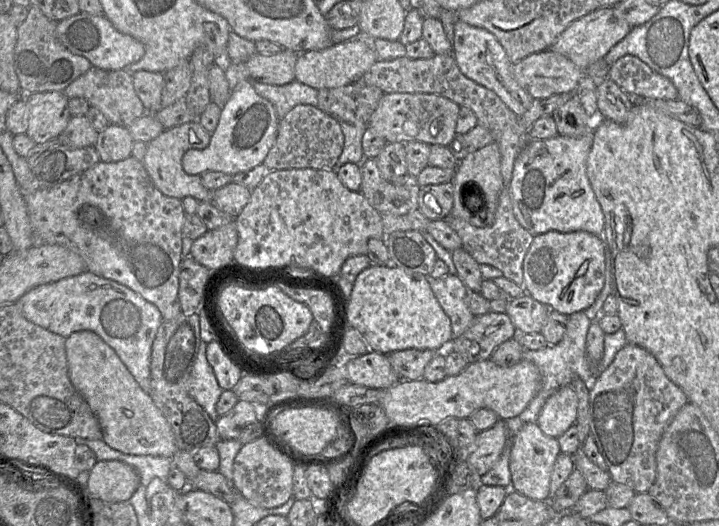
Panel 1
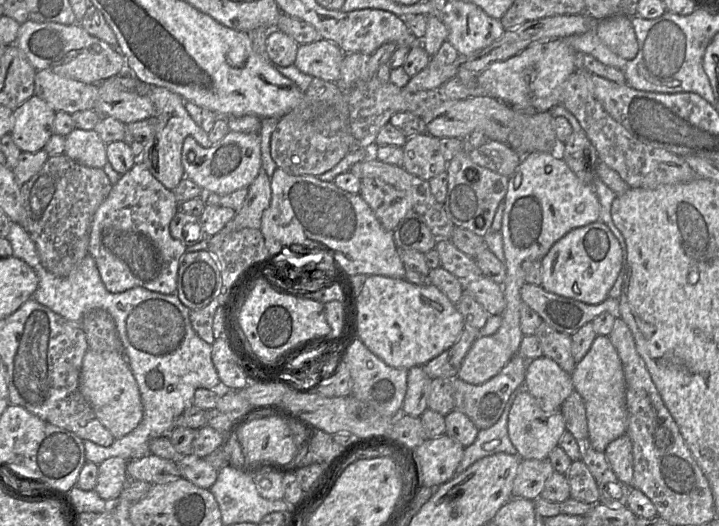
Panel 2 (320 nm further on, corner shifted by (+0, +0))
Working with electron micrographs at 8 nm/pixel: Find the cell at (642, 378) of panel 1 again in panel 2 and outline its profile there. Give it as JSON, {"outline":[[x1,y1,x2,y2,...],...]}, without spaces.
{"outline":[[625,433,608,444,605,456,619,480,631,485,634,476,632,443]]}

